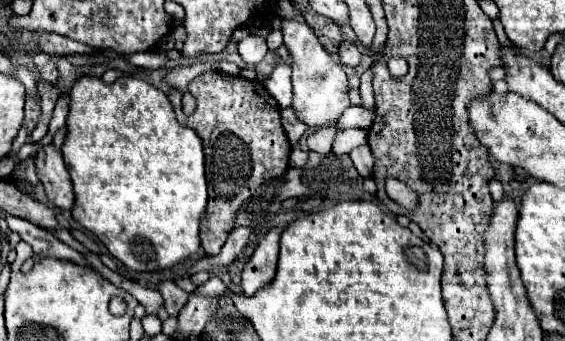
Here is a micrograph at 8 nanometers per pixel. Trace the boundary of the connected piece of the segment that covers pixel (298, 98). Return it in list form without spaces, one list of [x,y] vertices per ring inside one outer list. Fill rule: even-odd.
[[[282,20],[283,43],[292,56],[292,84],[294,84],[294,102],[292,110],[296,118],[308,128],[334,126],[342,112],[350,106],[348,100],[348,80],[342,70],[342,64],[336,56],[326,52],[320,38],[308,24],[298,24],[292,20]]]

